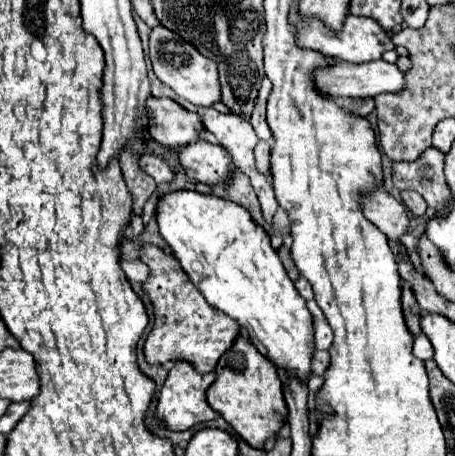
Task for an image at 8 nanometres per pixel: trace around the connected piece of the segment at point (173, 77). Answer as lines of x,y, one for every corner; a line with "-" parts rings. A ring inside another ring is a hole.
164,26
154,28
150,34
150,60
154,74
188,102
196,106
214,106
216,102
220,102
222,94
220,94
220,80
214,60
202,56
198,50
192,48
192,44
186,44

